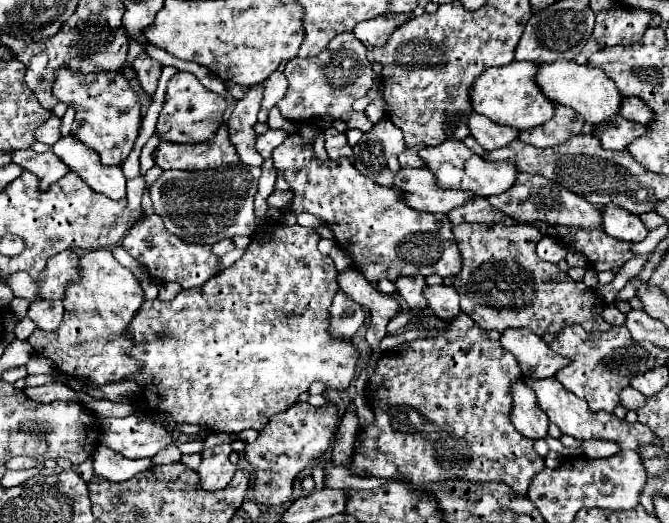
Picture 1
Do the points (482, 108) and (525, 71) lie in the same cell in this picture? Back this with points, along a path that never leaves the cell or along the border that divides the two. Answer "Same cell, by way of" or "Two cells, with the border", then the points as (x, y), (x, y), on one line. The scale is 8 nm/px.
Same cell, by way of (488, 99), (499, 90), (511, 80)

